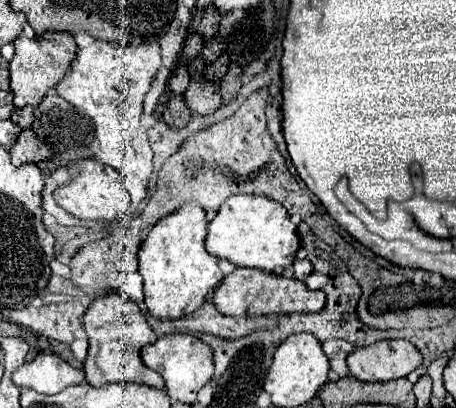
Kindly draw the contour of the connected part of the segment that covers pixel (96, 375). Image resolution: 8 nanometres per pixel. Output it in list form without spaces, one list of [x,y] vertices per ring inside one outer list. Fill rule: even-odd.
[[[116,293],[102,295],[86,311],[84,329],[90,345],[84,359],[84,371],[90,385],[100,387],[106,383],[144,383],[164,391],[164,379],[156,371],[148,369],[140,359],[140,349],[148,343],[154,343],[156,335],[134,301]]]

